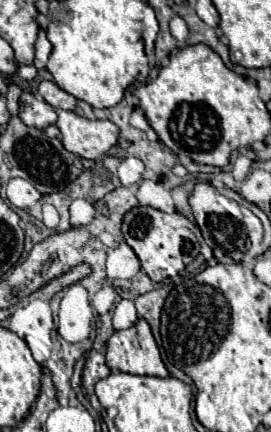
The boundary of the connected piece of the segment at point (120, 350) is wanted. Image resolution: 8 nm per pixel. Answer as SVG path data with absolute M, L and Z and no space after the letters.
M140 318L132 328L116 330L106 346L106 364L110 370L158 378L170 376L160 358L150 324L144 318Z

